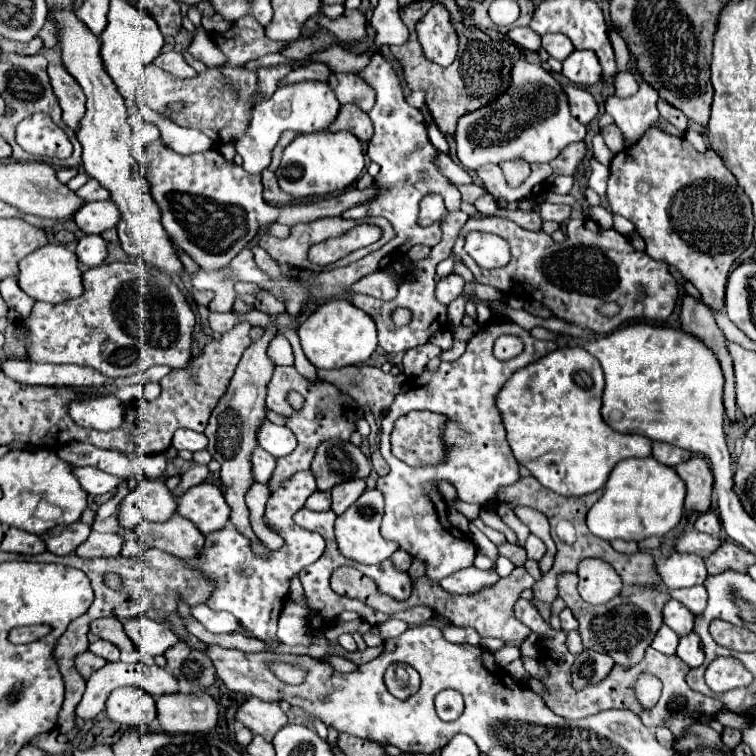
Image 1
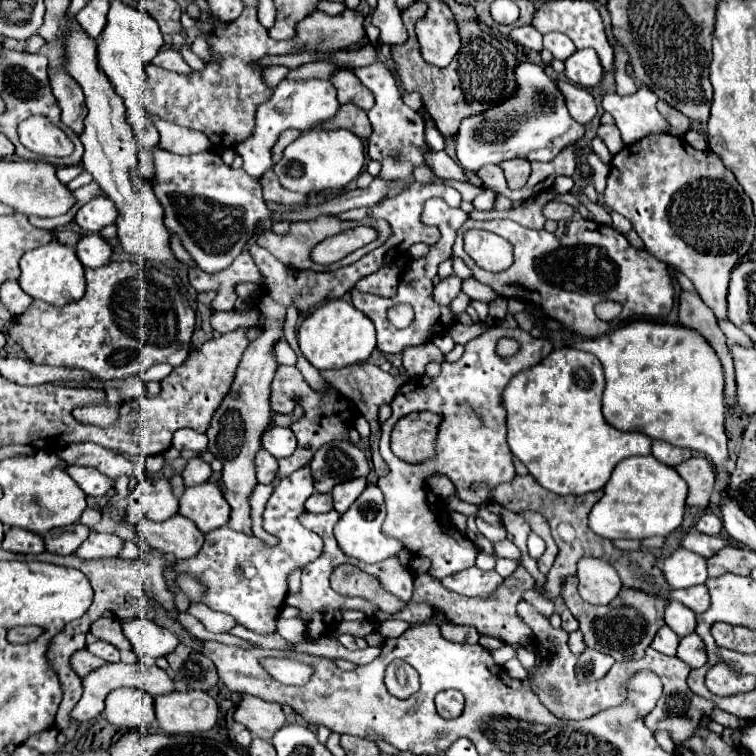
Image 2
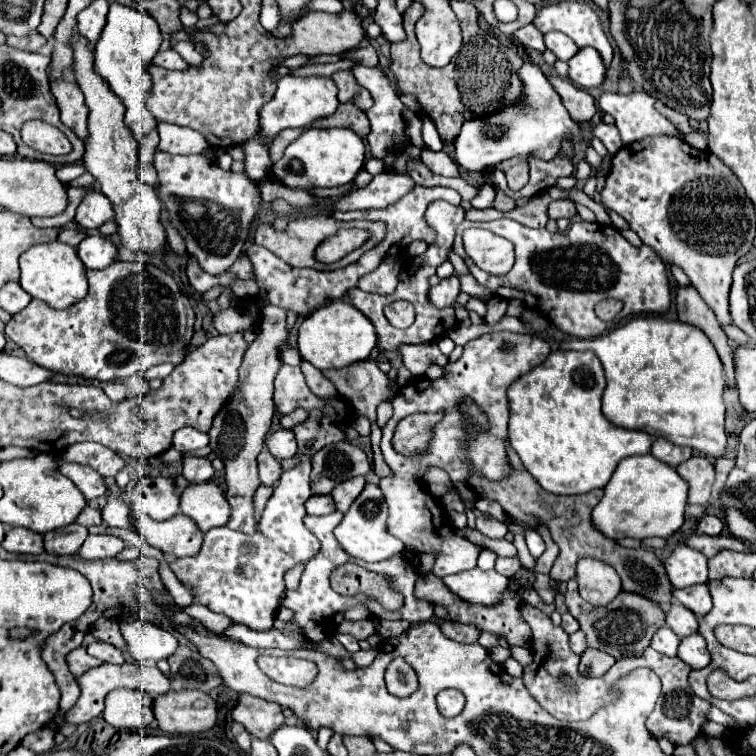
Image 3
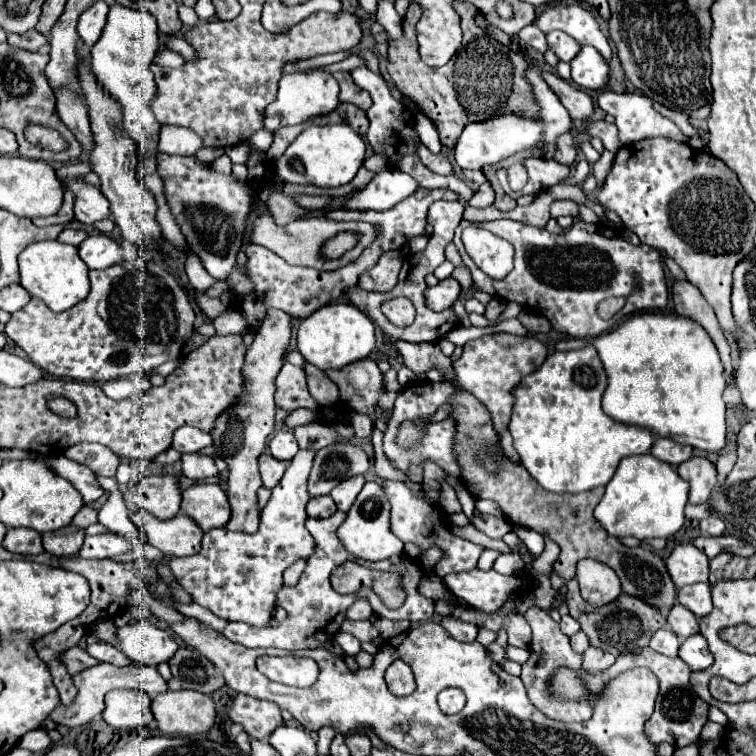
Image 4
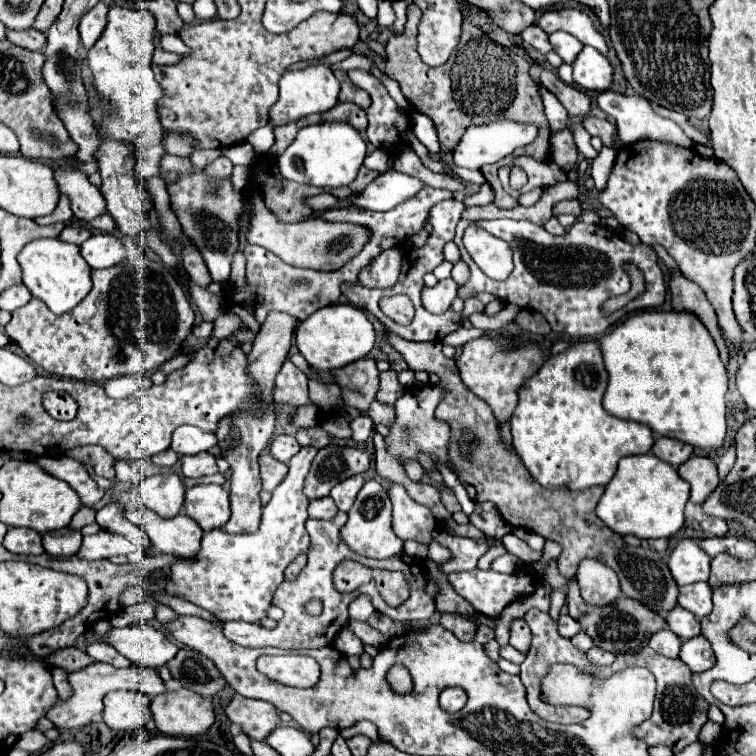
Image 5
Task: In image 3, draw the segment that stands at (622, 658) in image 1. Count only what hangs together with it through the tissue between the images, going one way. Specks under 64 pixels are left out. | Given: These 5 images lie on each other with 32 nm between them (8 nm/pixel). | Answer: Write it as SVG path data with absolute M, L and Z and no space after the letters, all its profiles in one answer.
M568 580L566 582L566 606L568 612L580 622L580 630L586 634L588 646L598 648L602 652L612 654L614 658L622 658L622 656L640 656L644 652L644 648L650 644L654 632L658 628L662 628L664 622L664 612L660 604L654 604L652 600L640 596L640 594L630 594L630 592L620 592L618 598L608 604L608 606L592 606L588 602L584 602L578 596L578 584L576 580Z

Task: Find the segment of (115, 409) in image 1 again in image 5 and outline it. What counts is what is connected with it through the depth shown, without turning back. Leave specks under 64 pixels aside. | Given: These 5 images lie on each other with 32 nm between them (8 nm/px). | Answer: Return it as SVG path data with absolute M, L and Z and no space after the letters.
M122 376L122 378L112 378L104 384L106 394L112 398L124 398L132 394L132 376Z

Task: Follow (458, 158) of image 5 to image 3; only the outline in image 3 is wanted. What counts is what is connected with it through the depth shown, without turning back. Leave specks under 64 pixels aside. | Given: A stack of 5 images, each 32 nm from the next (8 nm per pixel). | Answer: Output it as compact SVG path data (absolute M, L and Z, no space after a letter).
M520 72L520 78L526 86L522 104L510 106L506 110L500 110L484 118L474 118L464 122L462 132L454 142L456 152L460 152L462 170L470 172L484 170L486 166L496 166L498 162L508 160L516 154L528 154L534 158L552 160L558 154L564 138L580 134L579 125L570 116L566 116L566 108L548 80L532 78L532 72Z

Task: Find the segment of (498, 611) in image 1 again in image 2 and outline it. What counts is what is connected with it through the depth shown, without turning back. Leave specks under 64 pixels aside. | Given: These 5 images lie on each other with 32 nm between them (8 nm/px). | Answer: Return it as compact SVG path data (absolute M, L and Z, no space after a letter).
M518 566L518 570L504 580L504 584L492 596L492 600L476 600L476 598L466 598L466 596L454 594L454 592L446 590L440 580L432 580L432 576L420 574L420 576L416 576L416 582L414 582L412 600L414 602L426 602L426 604L430 604L434 608L444 610L446 618L450 622L454 622L454 624L474 626L480 634L492 634L492 636L504 640L510 646L526 646L530 642L530 638L532 638L532 632L520 620L520 616L516 612L516 604L522 600L522 592L528 590L528 588L534 588L534 578L526 572L524 566Z

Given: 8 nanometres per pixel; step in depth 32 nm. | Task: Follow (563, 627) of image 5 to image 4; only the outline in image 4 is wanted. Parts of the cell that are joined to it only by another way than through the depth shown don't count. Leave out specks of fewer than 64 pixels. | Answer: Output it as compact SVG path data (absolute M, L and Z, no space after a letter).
M562 616L562 620L560 620L560 630L566 634L566 636L572 636L572 634L576 634L578 630L580 630L580 624L572 618L572 616Z

